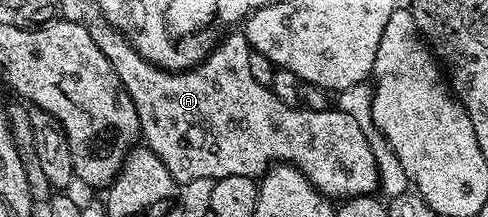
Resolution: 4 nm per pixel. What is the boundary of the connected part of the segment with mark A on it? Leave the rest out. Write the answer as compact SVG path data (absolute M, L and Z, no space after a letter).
M90 23L88 30L135 102L144 147L157 155L178 184L195 178L260 178L274 164L289 164L330 198L368 196L378 191L375 154L359 122L340 110L316 112L279 102L272 88L259 86L251 75L247 62L251 49L240 31L230 31L209 57L193 68L169 72L140 56L110 24Z

